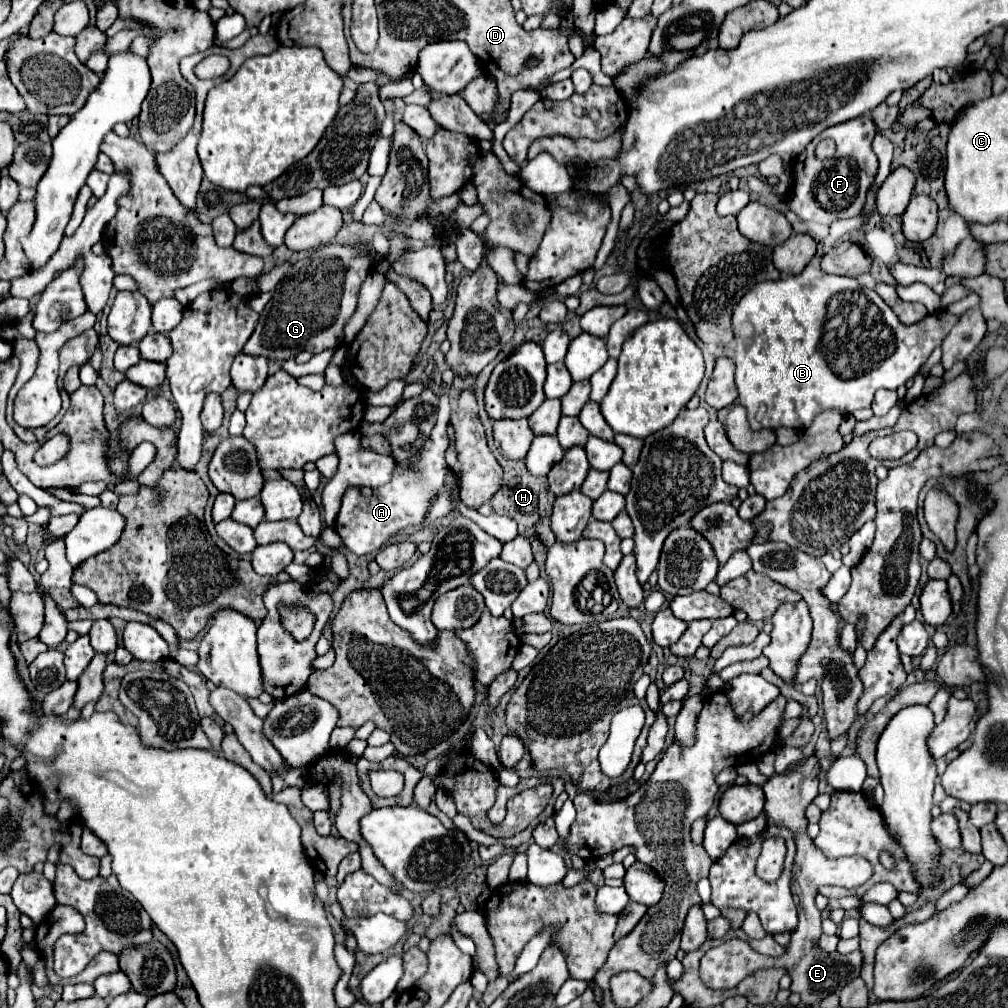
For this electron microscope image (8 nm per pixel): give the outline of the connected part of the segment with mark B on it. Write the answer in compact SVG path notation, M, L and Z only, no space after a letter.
M814 260L798 276L756 284L756 288L748 290L744 300L736 306L732 326L737 342L734 363L739 403L748 410L753 430L776 430L780 426L802 430L812 424L816 414L828 408L838 408L842 414L852 414L858 408L870 408L876 390L896 390L916 376L932 350L942 344L956 320L958 316L942 310L942 314L928 314L918 324L904 326L874 290L862 288L856 278L826 274L820 270L818 260Z

